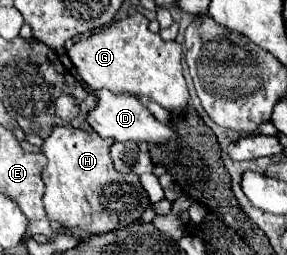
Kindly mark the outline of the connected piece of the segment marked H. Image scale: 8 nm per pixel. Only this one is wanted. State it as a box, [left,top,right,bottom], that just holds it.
[42,127,148,235]

